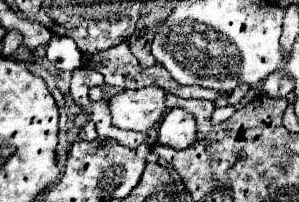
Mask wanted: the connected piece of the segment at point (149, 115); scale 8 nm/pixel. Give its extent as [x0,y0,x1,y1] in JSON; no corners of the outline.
[111,85,165,133]

